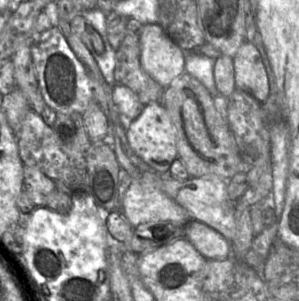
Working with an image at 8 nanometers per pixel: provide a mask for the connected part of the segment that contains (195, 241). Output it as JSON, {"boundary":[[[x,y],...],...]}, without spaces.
{"boundary":[[[191,220],[185,225],[185,238],[207,260],[223,260],[232,256],[232,245],[210,226]]]}

